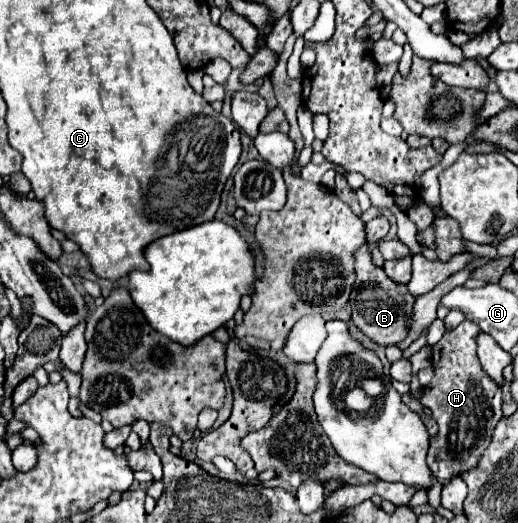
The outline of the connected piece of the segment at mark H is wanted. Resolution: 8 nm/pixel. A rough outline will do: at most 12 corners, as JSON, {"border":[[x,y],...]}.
{"border":[[472,320],[432,346],[420,402],[440,426],[428,466],[442,486],[478,466],[502,390],[476,356]]}

